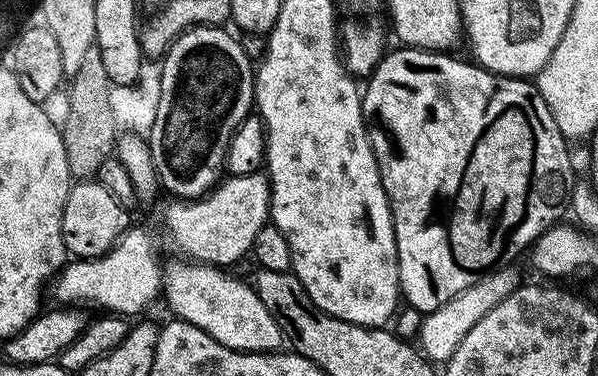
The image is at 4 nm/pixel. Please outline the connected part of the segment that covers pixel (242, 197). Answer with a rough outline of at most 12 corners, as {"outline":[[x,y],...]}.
{"outline":[[231,176],[163,214],[180,255],[231,268],[268,225],[271,183]]}

